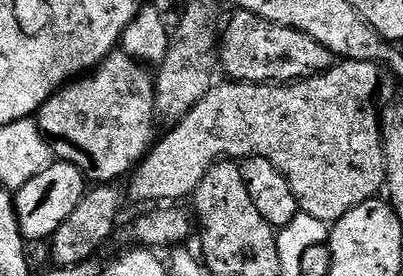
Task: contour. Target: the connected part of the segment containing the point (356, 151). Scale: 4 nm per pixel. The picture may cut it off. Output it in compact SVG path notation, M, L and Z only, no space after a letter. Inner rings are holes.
M338 61L335 65L332 66L329 70L325 71L324 74L317 74L314 78L306 78L300 82L291 82L288 84L270 84L267 82L234 82L232 80L221 80L214 84L210 90L203 96L203 100L199 100L195 104L195 108L191 108L187 112L187 116L183 116L183 120L172 123L169 130L160 135L156 139L155 145L140 162L137 163L135 169L132 171L131 177L128 179L129 182L129 194L127 190L127 198L133 202L149 202L145 204L177 204L182 200L180 198L188 199L194 192L195 188L199 188L199 180L203 180L203 176L207 176L207 172L215 165L216 162L224 162L226 160L244 160L246 158L266 158L271 160L271 164L275 164L275 168L279 168L279 172L283 172L283 176L287 180L287 184L291 184L291 192L295 192L295 200L297 201L297 208L300 213L311 216L315 220L326 224L332 224L340 220L343 216L347 216L347 212L351 212L351 208L359 208L359 204L363 204L367 200L378 197L386 189L385 185L385 140L381 136L381 114L379 113L379 106L377 110L377 89L381 86L381 72L383 72L382 67L376 62L354 62L354 61Z

